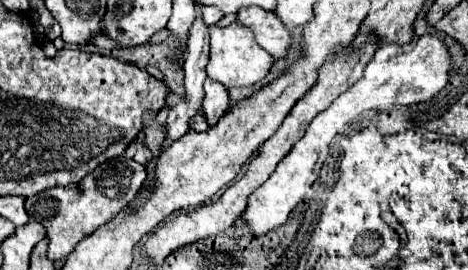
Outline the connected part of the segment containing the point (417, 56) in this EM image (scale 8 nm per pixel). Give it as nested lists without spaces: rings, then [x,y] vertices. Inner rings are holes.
[[[423,35],[421,39],[413,39],[407,45],[379,47],[369,65],[365,67],[365,75],[339,99],[335,99],[329,109],[319,113],[309,123],[303,139],[299,139],[293,149],[281,159],[281,163],[277,163],[277,169],[271,173],[271,177],[249,195],[247,207],[241,213],[241,221],[249,227],[251,235],[265,235],[267,231],[287,221],[291,209],[305,197],[307,189],[319,177],[321,165],[329,153],[329,143],[351,119],[367,109],[379,109],[383,105],[411,105],[427,101],[445,87],[449,71],[449,53],[441,39],[433,35]]]

